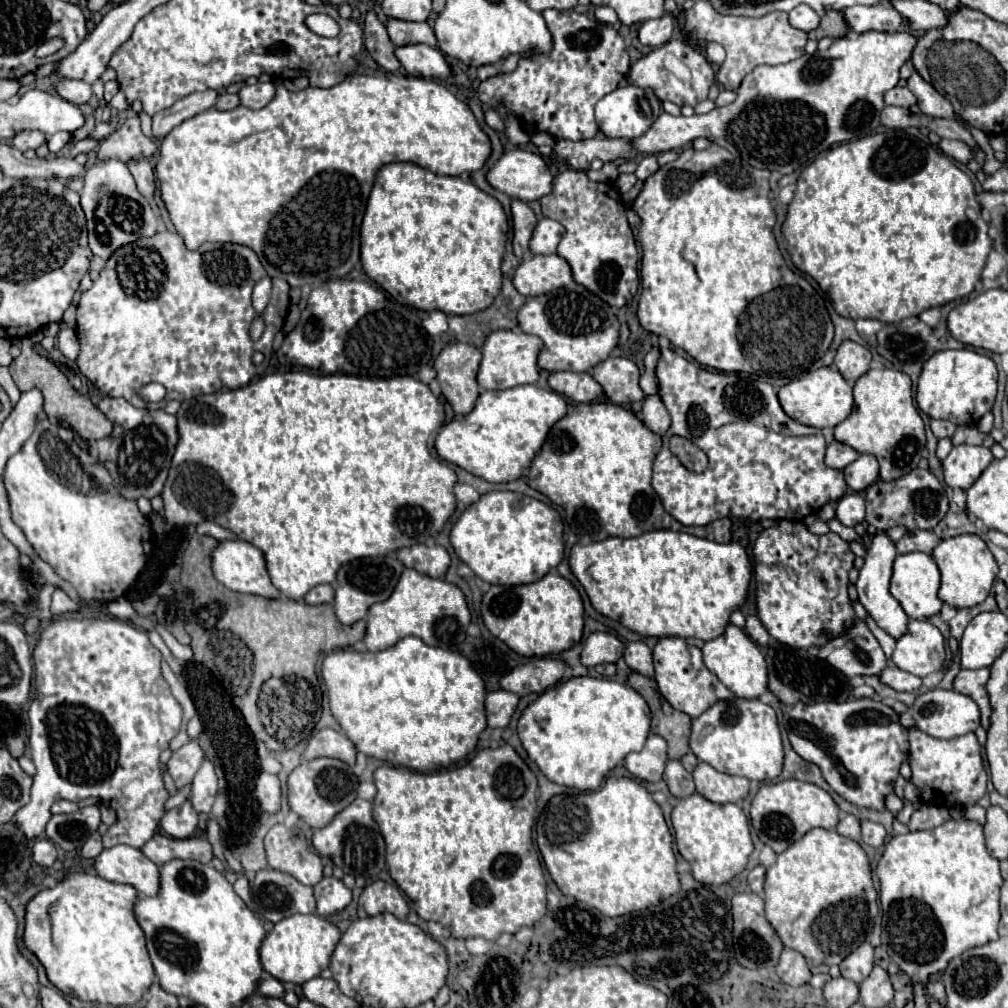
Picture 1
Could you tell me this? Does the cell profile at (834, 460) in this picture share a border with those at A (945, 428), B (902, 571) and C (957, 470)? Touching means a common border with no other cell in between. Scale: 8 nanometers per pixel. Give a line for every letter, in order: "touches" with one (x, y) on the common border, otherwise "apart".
A: apart
B: apart
C: apart

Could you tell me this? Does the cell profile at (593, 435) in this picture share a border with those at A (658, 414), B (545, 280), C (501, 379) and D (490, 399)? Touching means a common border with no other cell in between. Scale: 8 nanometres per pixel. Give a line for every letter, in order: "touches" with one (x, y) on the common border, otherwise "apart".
A: touches (648, 427)
B: apart
C: apart
D: touches (545, 439)

